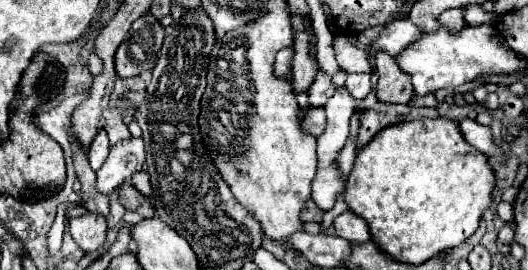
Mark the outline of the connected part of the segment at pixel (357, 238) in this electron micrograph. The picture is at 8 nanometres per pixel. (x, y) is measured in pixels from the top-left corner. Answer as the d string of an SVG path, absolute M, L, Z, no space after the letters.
M351 210L343 212L341 216L337 216L333 226L337 230L337 236L341 236L341 238L353 242L353 244L365 244L365 242L371 240L369 224L363 218L355 216Z

